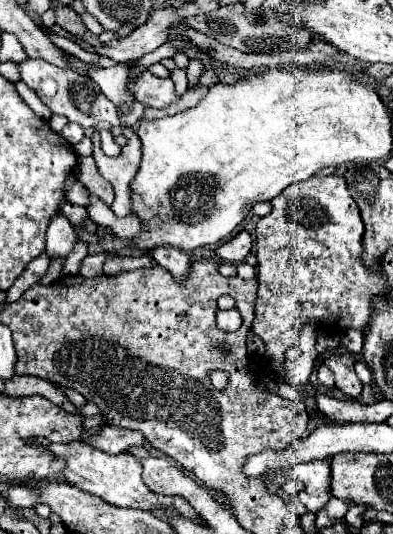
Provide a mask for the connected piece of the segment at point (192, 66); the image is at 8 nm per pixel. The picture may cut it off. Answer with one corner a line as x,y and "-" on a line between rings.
190,59
189,65
187,68
187,79
190,86
195,86
198,82
198,78
203,72
203,65
200,61

